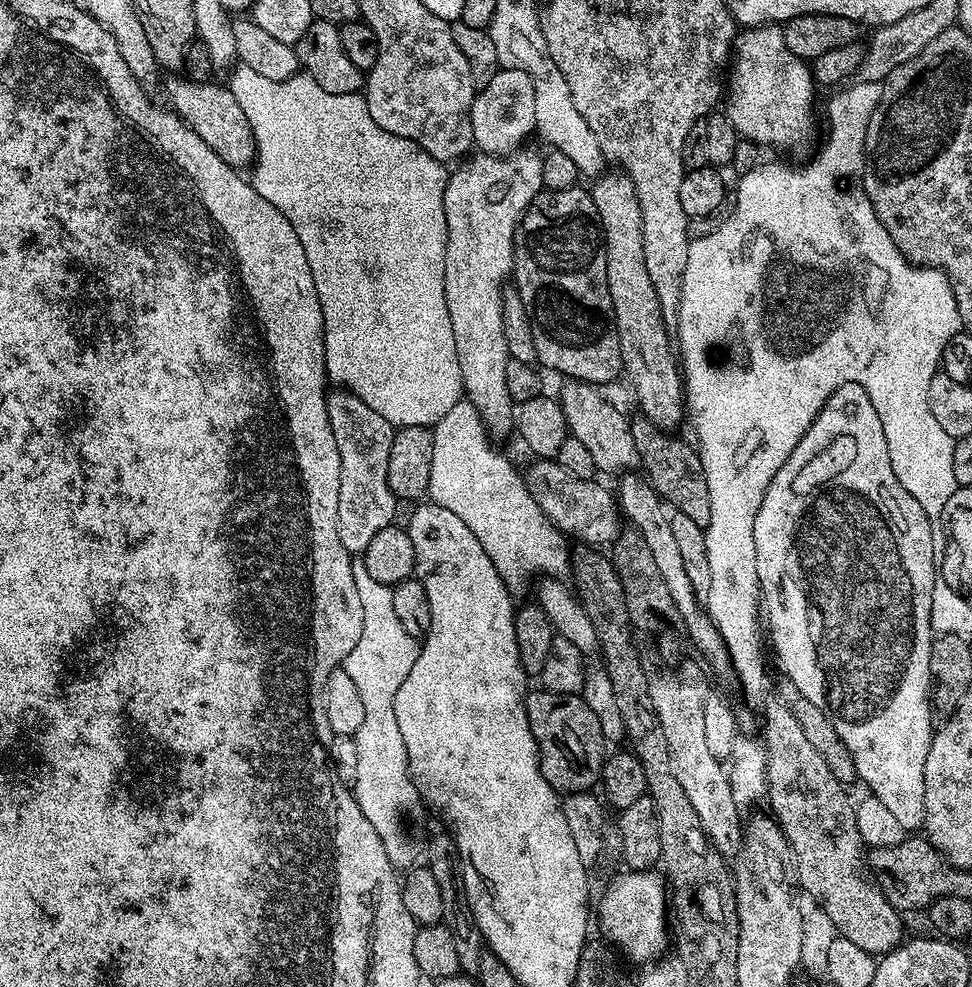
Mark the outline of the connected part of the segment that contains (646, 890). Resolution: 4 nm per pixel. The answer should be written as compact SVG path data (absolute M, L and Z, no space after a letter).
M628 870L625 873L600 896L600 932L605 936L601 937L621 953L624 951L630 959L647 965L661 959L665 955L664 947L670 944L666 881L656 870Z

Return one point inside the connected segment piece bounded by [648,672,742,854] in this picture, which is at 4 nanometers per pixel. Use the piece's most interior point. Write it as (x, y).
(677, 698)

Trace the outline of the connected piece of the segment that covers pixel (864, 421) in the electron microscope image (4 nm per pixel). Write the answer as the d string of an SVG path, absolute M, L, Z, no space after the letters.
M846 383L836 388L834 394L822 406L820 412L812 417L812 425L804 429L802 442L794 446L794 454L782 462L782 470L774 474L762 506L758 506L758 518L754 518L754 554L756 555L756 578L758 592L762 597L762 608L768 611L768 624L772 627L772 648L776 651L776 660L780 663L783 675L830 722L834 734L846 746L854 758L854 766L859 783L865 784L873 797L887 807L892 817L898 821L905 833L912 834L923 829L924 811L926 810L926 754L930 754L934 721L930 703L932 675L930 674L930 650L934 633L930 622L931 595L938 579L936 573L936 540L932 537L933 521L918 506L918 502L898 482L890 466L890 454L886 434L882 430L882 421L874 406L870 406L870 394L862 386Z

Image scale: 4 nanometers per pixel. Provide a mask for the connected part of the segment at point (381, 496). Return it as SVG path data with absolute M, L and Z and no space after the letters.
M343 390L328 392L326 414L330 414L330 430L334 430L334 443L338 445L338 458L340 459L338 522L336 523L338 538L347 552L362 554L366 550L366 546L370 546L374 534L378 534L378 530L382 530L387 524L391 524L397 519L398 501L388 485L388 463L390 462L390 446L394 429L390 422L386 422L386 418L382 418L382 414L374 414L374 410L370 410L370 406L366 406L366 402L362 402L362 398Z

